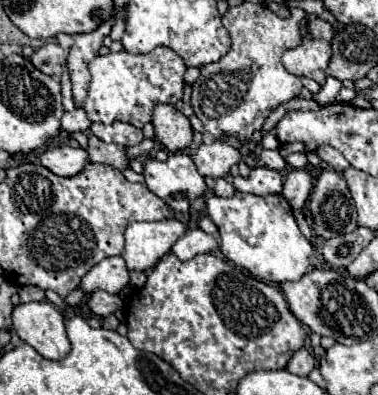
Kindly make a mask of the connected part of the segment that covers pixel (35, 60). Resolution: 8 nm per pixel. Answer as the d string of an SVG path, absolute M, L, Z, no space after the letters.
M50 42L50 44L36 48L30 60L40 72L48 76L60 76L66 68L66 50L60 44Z

